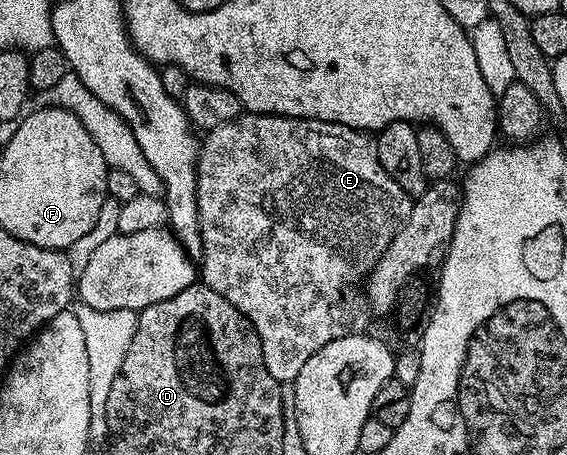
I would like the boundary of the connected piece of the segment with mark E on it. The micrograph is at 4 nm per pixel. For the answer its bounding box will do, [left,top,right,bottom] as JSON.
[197,112,413,384]

